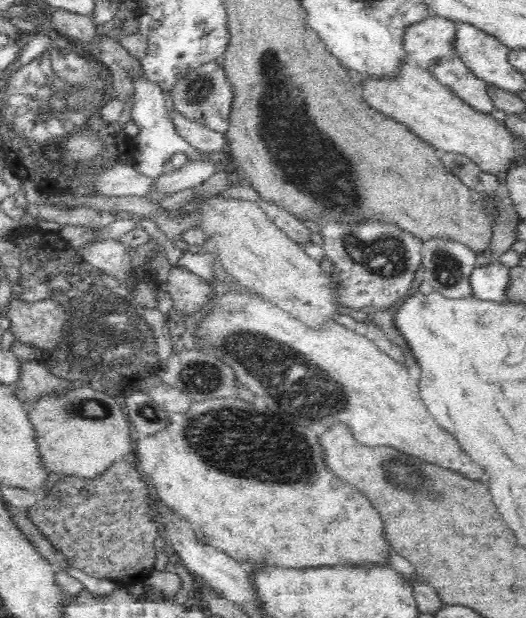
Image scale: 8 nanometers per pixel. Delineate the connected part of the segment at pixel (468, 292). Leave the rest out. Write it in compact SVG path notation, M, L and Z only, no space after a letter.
M429 240L422 245L421 256L422 264L425 267L423 272L424 282L432 286L435 292L442 294L449 300L457 300L457 298L469 298L474 296L471 288L471 276L476 270L477 254L459 242L452 240Z

